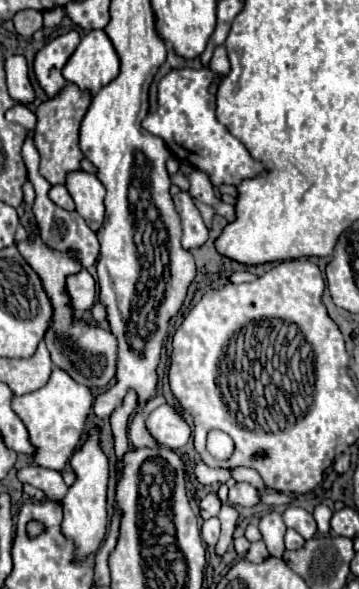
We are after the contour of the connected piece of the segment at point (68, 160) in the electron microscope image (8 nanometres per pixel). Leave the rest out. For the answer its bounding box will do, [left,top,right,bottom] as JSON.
[34,84,92,184]

